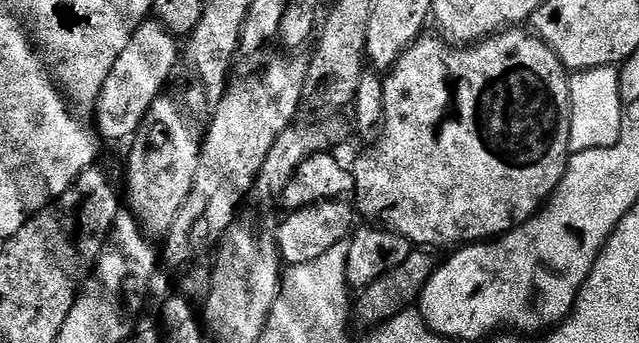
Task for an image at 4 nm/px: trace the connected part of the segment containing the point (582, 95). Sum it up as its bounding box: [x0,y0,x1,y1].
[569,67,623,152]

